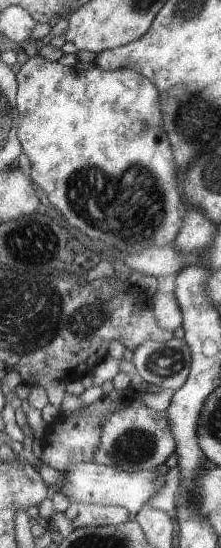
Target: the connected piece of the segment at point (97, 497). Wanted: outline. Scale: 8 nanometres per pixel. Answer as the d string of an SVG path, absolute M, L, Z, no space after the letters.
M82 462L70 466L66 471L61 472L62 477L59 481L58 492L61 493L73 503L85 503L92 505L105 505L110 507L127 507L129 512L129 522L137 520L138 513L144 509L144 504L153 498L153 494L163 488L165 483L161 482L161 472L151 469L141 473L131 474L128 471L102 465L98 462Z

